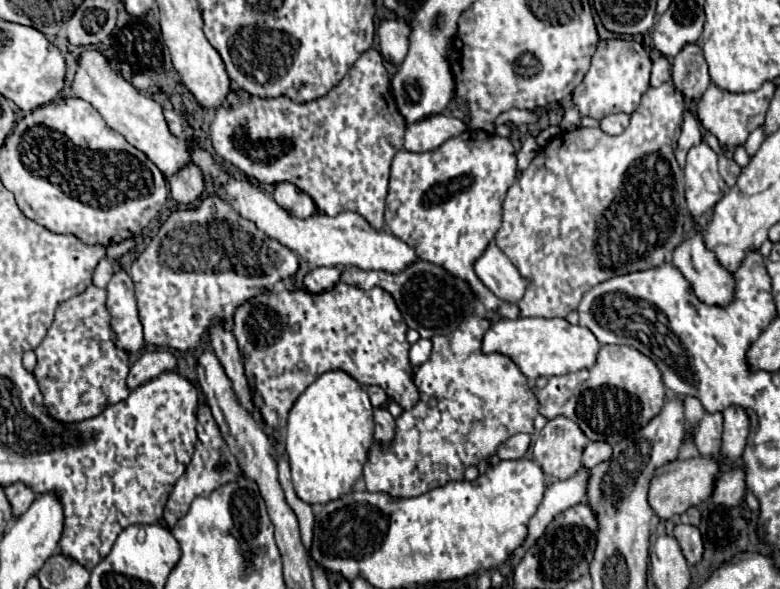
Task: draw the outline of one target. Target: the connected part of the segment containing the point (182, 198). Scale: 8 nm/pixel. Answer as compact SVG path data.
M193 162L185 164L177 174L171 176L169 186L171 186L171 196L179 204L195 202L203 194L203 190L205 190L201 168L197 164L193 164Z

